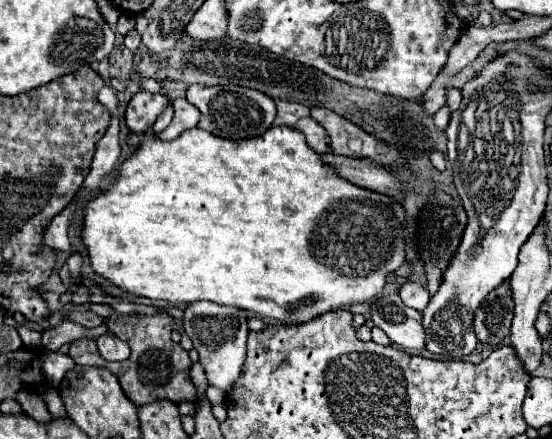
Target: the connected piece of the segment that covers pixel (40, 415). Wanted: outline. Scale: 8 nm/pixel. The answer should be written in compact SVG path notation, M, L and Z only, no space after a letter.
M21 391L21 395L17 395L17 401L21 403L23 411L29 417L33 417L35 421L39 421L39 423L49 423L51 421L51 415L49 415L45 403L37 395L33 395L29 391Z

